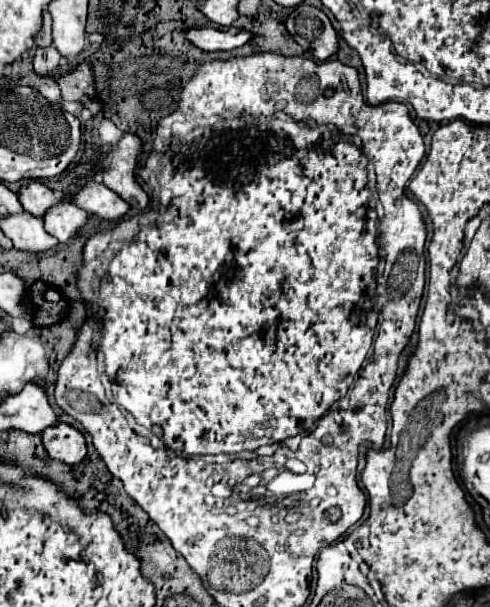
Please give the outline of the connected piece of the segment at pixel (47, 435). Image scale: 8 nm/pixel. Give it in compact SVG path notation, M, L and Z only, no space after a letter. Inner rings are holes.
M58 424L42 432L42 440L50 458L64 464L80 464L86 458L84 434L70 424Z

